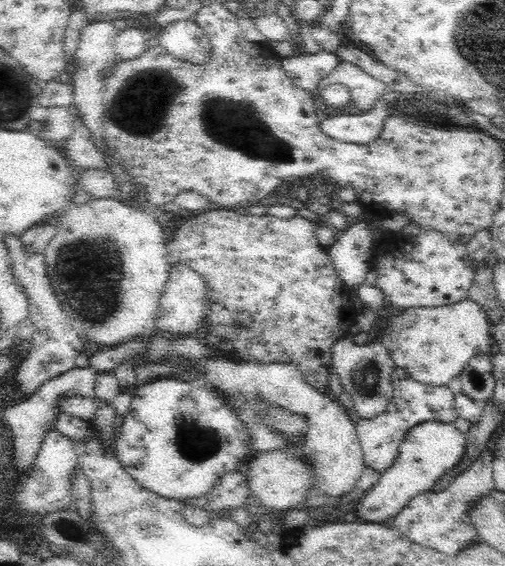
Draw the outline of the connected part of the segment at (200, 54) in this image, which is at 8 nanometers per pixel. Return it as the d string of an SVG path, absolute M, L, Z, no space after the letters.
M194 18L177 20L152 32L152 40L164 46L174 57L205 64L211 58L212 44Z

